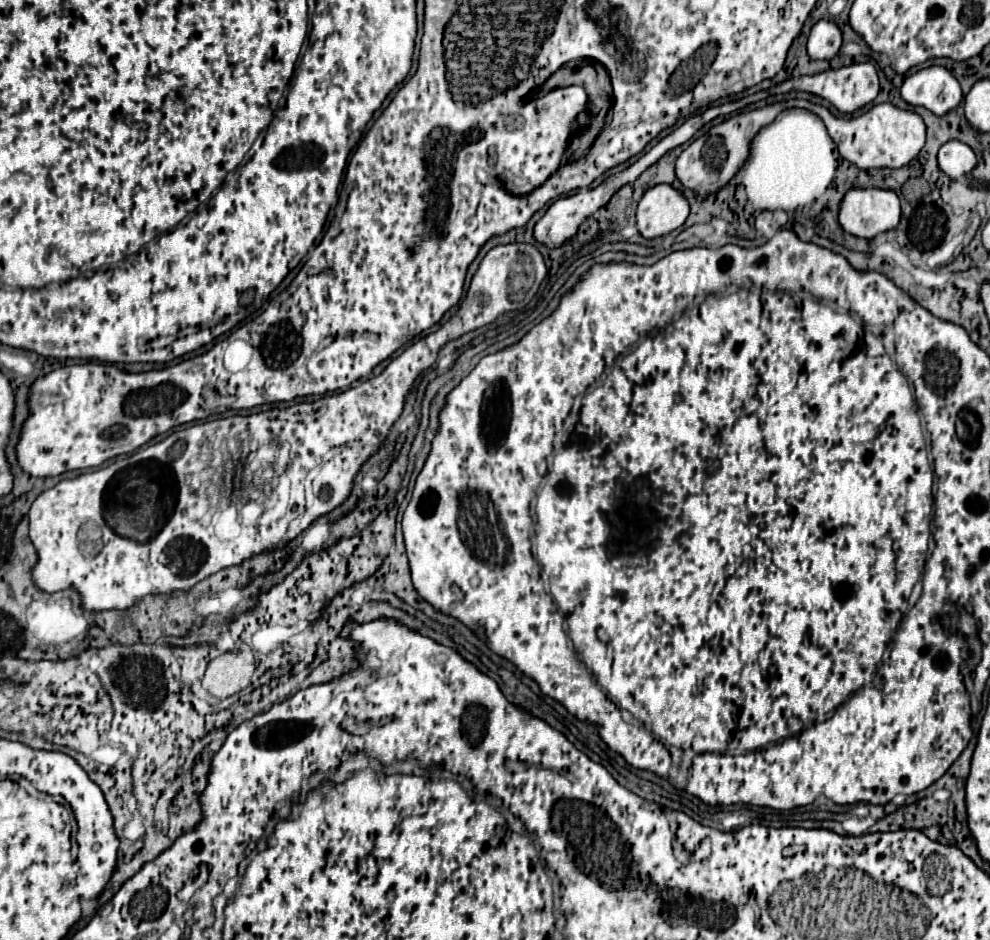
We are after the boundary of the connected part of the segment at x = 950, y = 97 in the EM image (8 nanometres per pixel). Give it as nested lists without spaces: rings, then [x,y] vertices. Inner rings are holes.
[[[928,66],[914,72],[904,80],[900,94],[908,104],[924,106],[938,116],[956,108],[962,100],[958,80],[944,66]]]

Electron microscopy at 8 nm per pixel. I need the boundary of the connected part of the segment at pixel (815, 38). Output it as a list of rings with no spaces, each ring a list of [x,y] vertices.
[[[818,20],[808,36],[808,54],[814,60],[830,60],[842,44],[842,32],[832,20]]]

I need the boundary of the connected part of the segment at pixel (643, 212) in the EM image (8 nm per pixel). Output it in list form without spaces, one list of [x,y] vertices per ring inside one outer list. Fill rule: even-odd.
[[[670,184],[648,188],[638,204],[636,226],[642,236],[656,238],[680,228],[690,214],[686,196]]]

